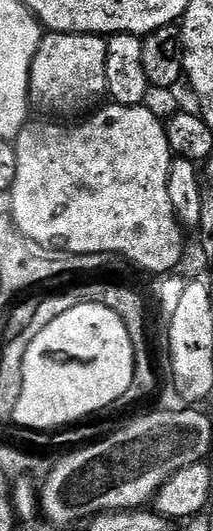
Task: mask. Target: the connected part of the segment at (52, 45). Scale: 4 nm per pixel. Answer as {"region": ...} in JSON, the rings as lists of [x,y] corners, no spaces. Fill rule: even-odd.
{"region":[[[52,31],[42,36],[29,72],[29,99],[36,108],[38,105],[49,113],[62,113],[65,117],[72,113],[85,115],[96,110],[106,100],[108,92],[107,40],[104,36]]]}

